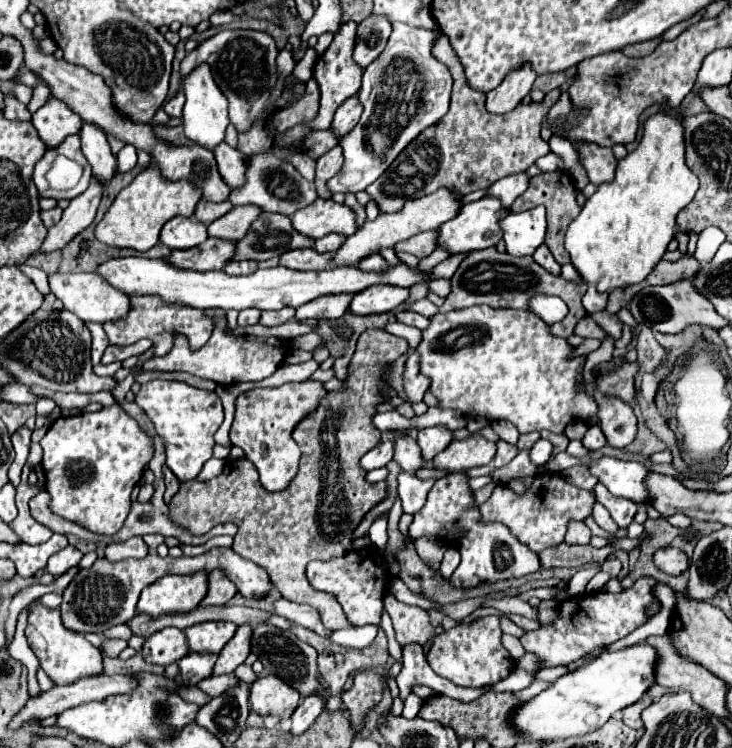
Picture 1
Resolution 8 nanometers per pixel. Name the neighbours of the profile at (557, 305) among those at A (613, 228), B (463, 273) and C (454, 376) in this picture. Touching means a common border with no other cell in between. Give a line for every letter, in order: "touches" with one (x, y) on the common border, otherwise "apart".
A: apart
B: touches (552, 295)
C: touches (537, 316)

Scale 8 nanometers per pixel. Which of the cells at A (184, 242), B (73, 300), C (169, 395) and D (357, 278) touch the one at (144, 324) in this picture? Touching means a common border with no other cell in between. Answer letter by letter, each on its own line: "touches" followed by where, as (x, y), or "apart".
A: apart
B: touches (124, 316)
C: apart
D: touches (159, 298)

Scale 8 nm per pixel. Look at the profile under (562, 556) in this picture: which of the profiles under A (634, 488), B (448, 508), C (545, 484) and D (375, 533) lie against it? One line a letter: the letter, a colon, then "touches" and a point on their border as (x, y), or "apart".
A: apart
B: touches (539, 560)
C: touches (550, 546)
D: apart

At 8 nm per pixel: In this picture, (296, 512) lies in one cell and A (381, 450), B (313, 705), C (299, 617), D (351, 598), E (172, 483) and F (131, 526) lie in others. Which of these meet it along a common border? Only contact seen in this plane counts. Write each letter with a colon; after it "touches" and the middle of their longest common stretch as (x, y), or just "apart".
A: touches (367, 451)
B: apart
C: touches (310, 605)
D: touches (327, 591)
E: touches (174, 494)
F: touches (200, 534)

